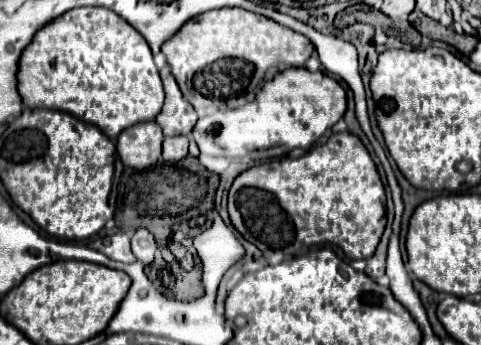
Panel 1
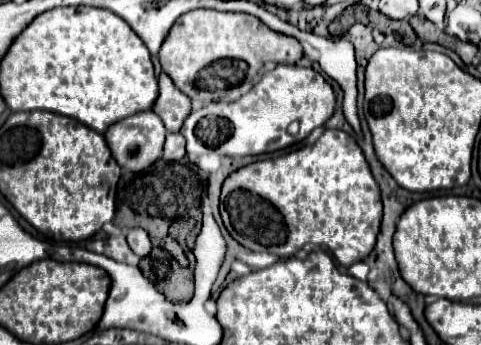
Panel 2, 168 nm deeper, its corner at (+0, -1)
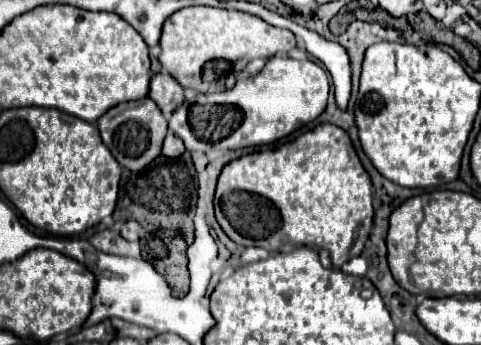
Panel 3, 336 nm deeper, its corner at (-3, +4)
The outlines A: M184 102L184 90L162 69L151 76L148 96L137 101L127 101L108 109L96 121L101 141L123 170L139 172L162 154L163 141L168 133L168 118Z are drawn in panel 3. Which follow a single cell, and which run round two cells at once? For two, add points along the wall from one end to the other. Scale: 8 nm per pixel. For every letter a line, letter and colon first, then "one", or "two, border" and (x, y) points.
A: two, border (147, 96), (157, 107), (167, 118)

